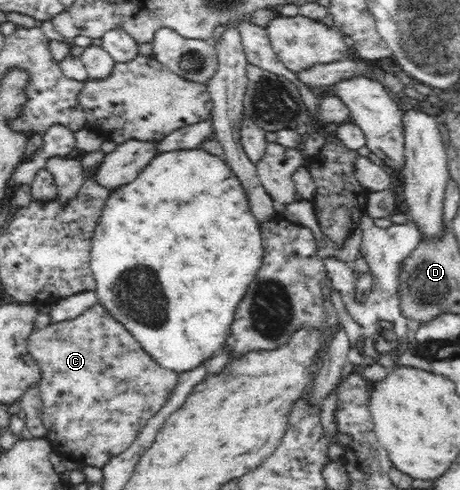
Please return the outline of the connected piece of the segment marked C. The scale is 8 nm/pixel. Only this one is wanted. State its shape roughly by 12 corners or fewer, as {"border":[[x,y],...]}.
{"border":[[100,303],[32,330],[45,438],[101,470],[179,373]]}

